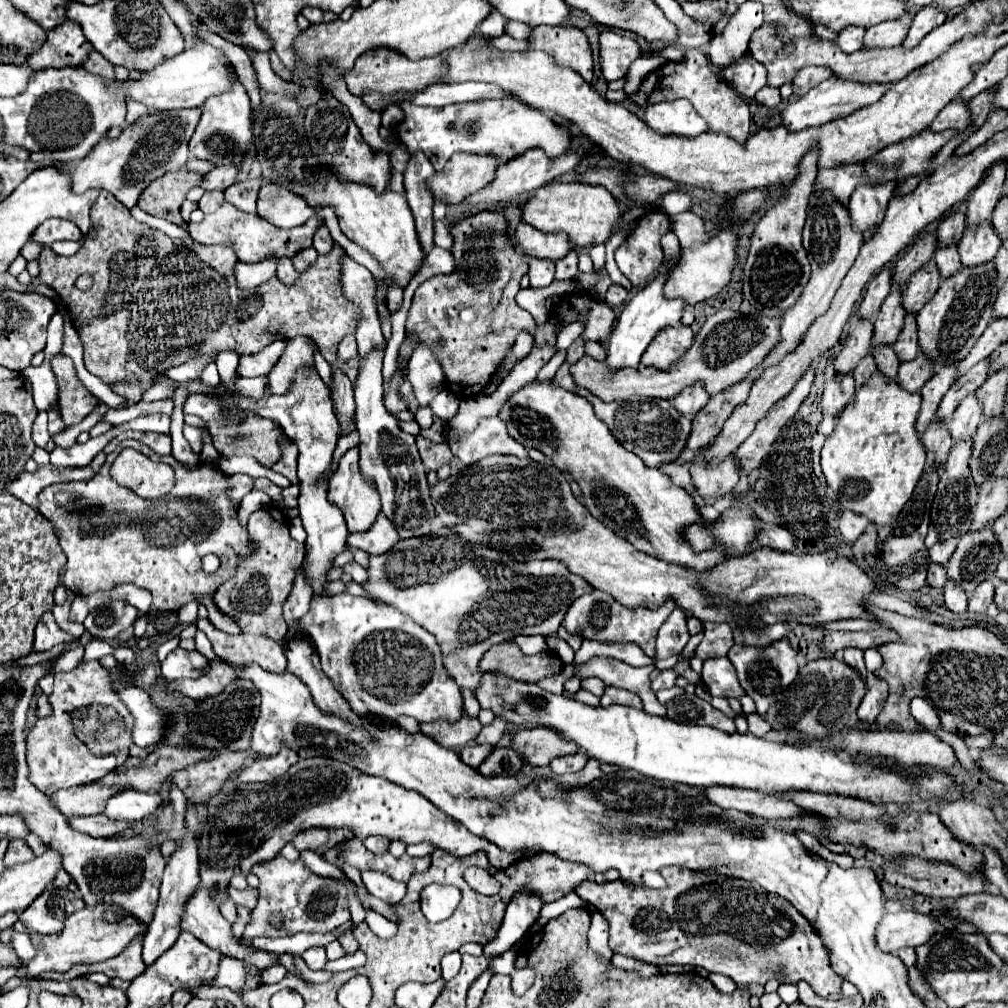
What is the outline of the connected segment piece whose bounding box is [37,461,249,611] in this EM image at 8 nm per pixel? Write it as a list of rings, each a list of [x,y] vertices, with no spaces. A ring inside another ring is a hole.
[[[175,461],[175,487],[169,495],[161,499],[137,499],[133,509],[103,509],[95,507],[95,513],[83,513],[77,509],[63,509],[55,503],[49,503],[43,493],[39,495],[39,511],[45,515],[61,533],[59,543],[67,555],[67,571],[63,575],[65,585],[77,595],[91,595],[97,591],[111,591],[119,585],[131,583],[153,593],[155,611],[179,611],[185,603],[197,599],[197,595],[213,595],[213,591],[233,577],[237,559],[249,553],[247,531],[239,527],[237,509],[225,497],[227,475],[207,467],[197,467],[195,471],[185,471],[179,461]],[[207,553],[219,555],[221,567],[213,575],[205,575],[201,569],[201,557]]]

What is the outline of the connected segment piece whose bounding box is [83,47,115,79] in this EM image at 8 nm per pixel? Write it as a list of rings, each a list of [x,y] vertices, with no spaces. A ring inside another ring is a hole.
[[[91,47],[89,57],[83,63],[83,67],[87,67],[89,73],[95,73],[95,75],[101,75],[101,77],[107,77],[107,79],[115,79],[113,65],[107,59],[103,59],[103,55],[99,55],[99,51],[95,51],[95,47]]]

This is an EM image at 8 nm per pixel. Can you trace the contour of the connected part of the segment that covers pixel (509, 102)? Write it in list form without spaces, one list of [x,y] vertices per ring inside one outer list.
[[[511,97],[457,103],[441,109],[415,107],[411,103],[403,103],[401,107],[405,111],[405,121],[399,125],[399,129],[395,129],[399,141],[409,151],[421,149],[433,163],[435,171],[441,171],[447,159],[457,151],[495,155],[499,165],[523,155],[529,149],[543,149],[549,159],[557,159],[569,149],[573,139],[569,129],[557,125],[543,111],[531,109]]]

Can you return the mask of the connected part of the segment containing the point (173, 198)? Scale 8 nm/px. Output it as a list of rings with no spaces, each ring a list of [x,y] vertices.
[[[181,167],[179,171],[167,173],[149,183],[141,193],[137,205],[143,211],[163,217],[188,232],[188,223],[182,219],[179,209],[186,199],[187,191],[197,187],[201,181],[201,173],[193,173],[187,167]]]

